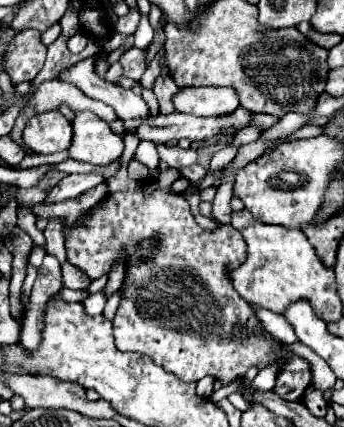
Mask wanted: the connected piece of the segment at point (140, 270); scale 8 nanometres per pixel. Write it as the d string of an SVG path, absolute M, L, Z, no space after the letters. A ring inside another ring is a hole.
M145 185L137 191L119 191L111 193L103 203L99 203L93 211L93 217L85 227L77 227L65 238L67 261L85 271L91 279L109 273L115 257L123 253L127 261L125 271L125 289L121 305L113 319L113 335L119 351L137 351L151 357L165 371L175 373L181 381L199 381L205 375L213 375L221 383L233 381L237 375L245 375L249 367L267 367L273 361L285 359L283 371L277 375L275 393L287 401L301 401L305 387L311 385L311 365L297 355L289 355L279 349L279 341L261 331L259 321L253 315L249 303L231 287L231 281L225 277L235 267L239 267L247 257L247 247L239 231L229 225L221 225L215 231L205 231L195 223L195 217L189 209L189 203L183 195L173 193L171 189L157 189L149 197L143 197ZM143 237L157 237L157 247L151 251L153 259L143 263L141 259L133 259L133 249ZM237 325L247 325L247 331L235 335Z

